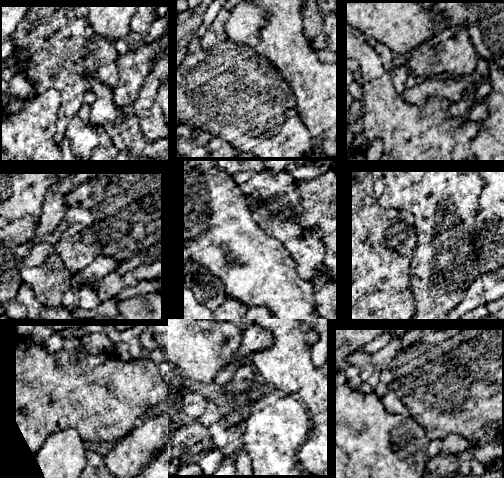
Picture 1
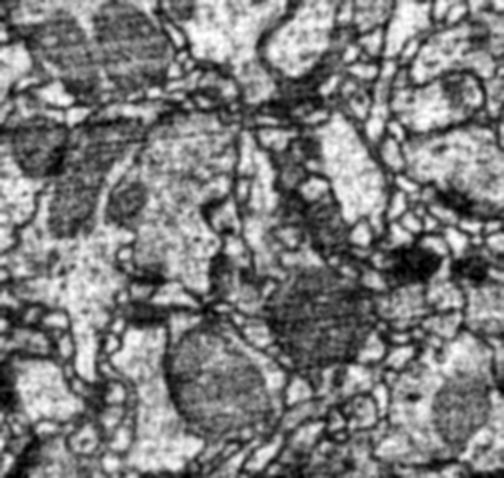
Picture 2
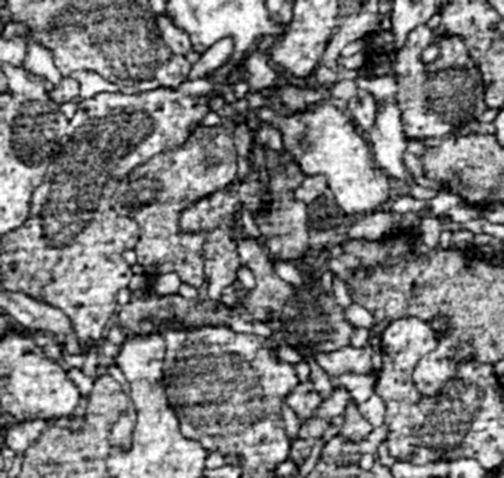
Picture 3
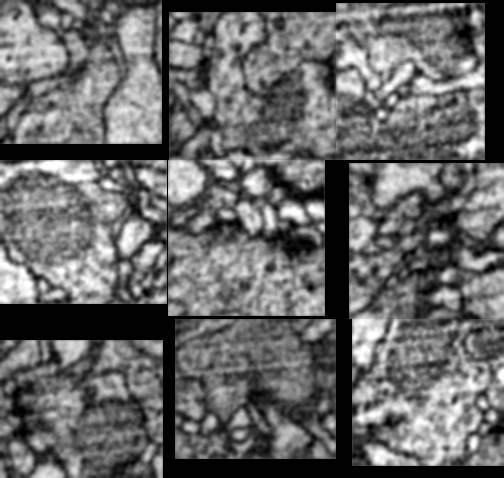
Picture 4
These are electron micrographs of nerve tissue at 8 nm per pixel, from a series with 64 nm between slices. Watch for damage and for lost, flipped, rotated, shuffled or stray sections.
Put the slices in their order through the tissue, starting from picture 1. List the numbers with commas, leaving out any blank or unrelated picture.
1, 2, 3, 4

